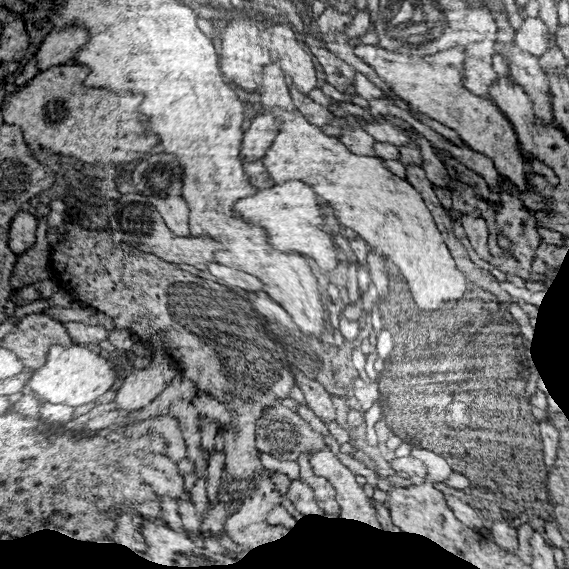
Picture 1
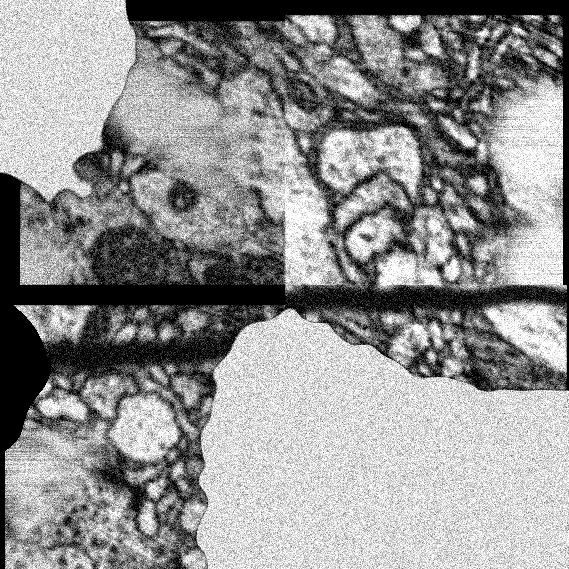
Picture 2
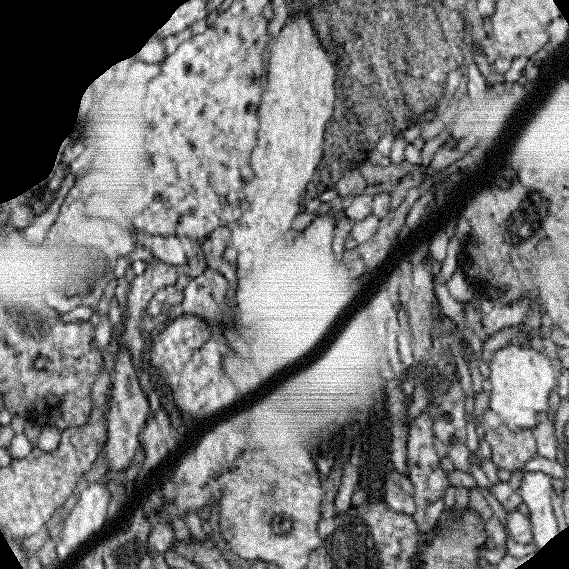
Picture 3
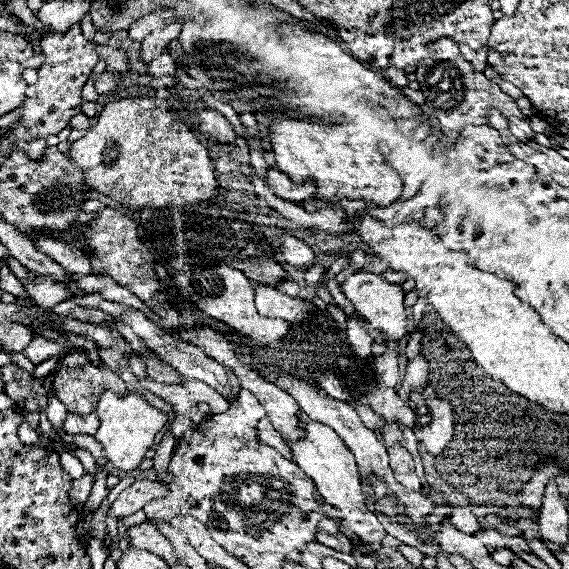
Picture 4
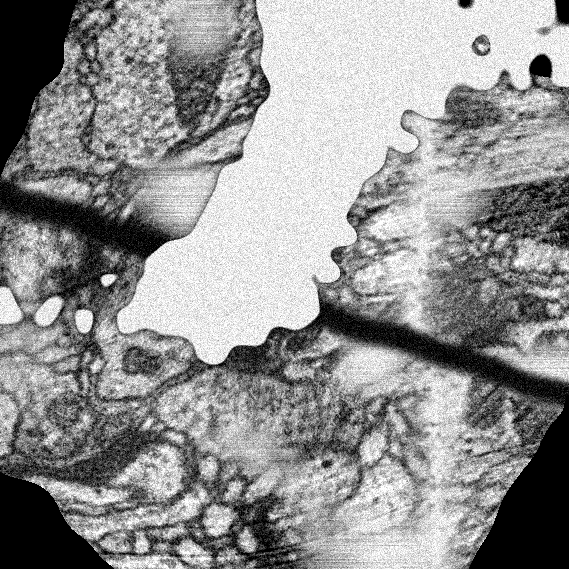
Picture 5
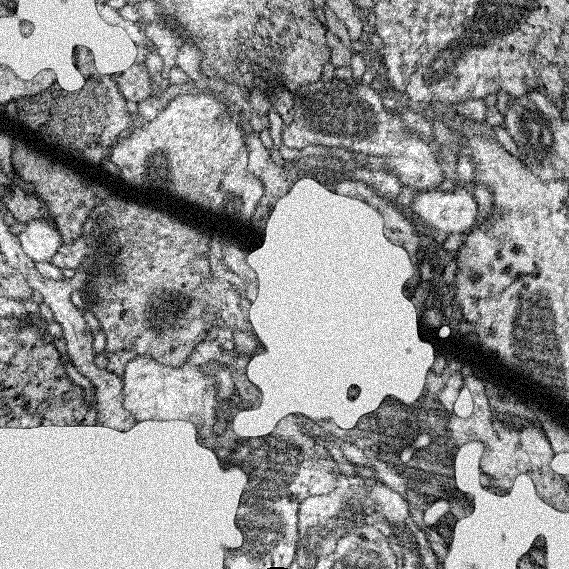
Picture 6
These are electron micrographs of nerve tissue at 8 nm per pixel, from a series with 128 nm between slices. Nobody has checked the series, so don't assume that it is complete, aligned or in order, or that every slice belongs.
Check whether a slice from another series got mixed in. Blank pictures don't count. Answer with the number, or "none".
none

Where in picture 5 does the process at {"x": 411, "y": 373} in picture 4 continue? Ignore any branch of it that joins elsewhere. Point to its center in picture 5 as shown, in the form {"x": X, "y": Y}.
{"x": 468, "y": 228}

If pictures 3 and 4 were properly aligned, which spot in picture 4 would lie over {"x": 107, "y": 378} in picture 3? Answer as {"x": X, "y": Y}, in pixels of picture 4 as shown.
{"x": 344, "y": 44}

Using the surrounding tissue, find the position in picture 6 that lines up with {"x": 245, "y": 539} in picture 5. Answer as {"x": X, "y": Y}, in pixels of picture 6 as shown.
{"x": 88, "y": 287}

